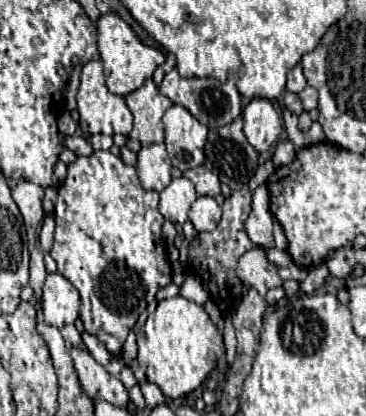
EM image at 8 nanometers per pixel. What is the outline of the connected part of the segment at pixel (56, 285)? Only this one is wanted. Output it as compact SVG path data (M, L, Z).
M47 275L43 285L43 319L53 327L75 323L79 315L79 291L61 275Z

